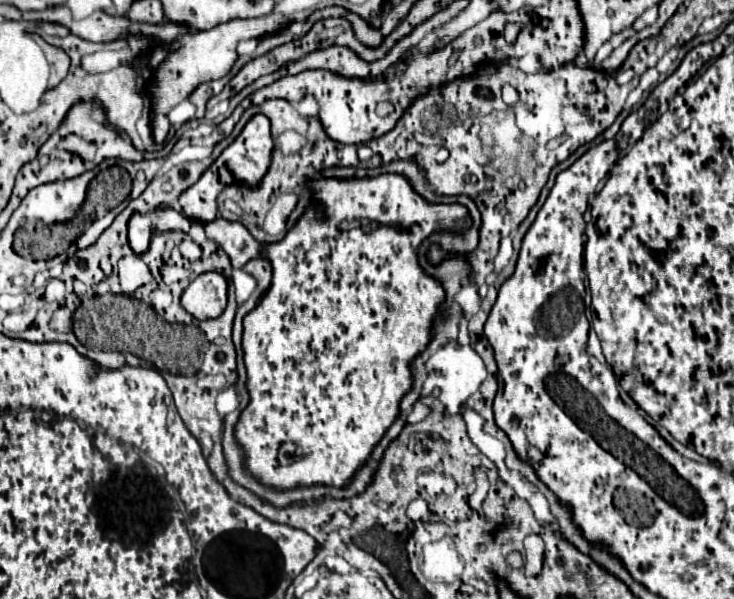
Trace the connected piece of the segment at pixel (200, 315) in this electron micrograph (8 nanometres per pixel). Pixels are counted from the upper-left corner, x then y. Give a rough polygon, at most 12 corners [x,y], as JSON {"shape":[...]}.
{"shape":[[200,274],[180,304],[198,320],[218,318],[226,308],[222,274]]}

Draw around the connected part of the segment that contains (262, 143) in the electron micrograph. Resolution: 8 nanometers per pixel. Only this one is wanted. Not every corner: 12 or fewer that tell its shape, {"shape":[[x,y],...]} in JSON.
{"shape":[[254,116],[212,166],[256,188],[270,168],[270,120]]}

